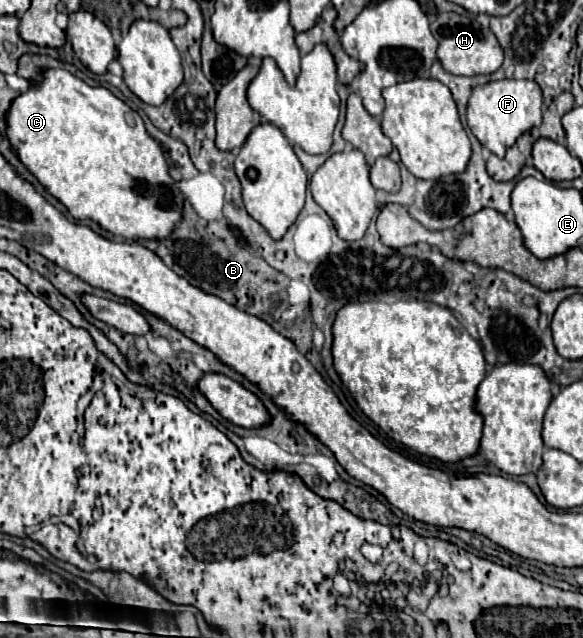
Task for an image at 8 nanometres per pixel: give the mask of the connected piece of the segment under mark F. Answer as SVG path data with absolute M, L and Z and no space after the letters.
M492 80L472 90L468 100L468 126L482 146L498 158L516 142L520 134L542 122L542 90L534 80Z

